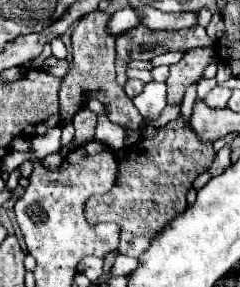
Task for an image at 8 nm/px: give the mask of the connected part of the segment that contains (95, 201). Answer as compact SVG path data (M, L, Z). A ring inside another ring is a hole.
M179 115L175 121L157 129L155 137L141 137L133 147L127 149L127 159L119 159L117 163L115 187L105 195L95 195L89 199L85 205L85 215L89 223L117 223L121 229L119 253L139 257L161 227L173 219L175 213L185 211L185 195L193 185L193 179L209 169L215 155L213 145L197 139L189 127L189 121Z

